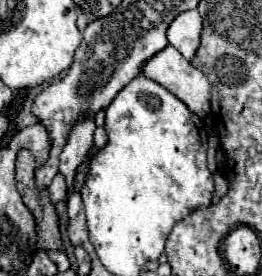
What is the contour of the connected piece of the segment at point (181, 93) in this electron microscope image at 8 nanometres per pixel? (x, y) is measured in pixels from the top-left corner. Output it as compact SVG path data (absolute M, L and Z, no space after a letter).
M172 45L156 53L156 57L144 65L144 75L164 85L200 119L206 119L210 115L212 85L208 77L192 67L190 61L186 61Z

